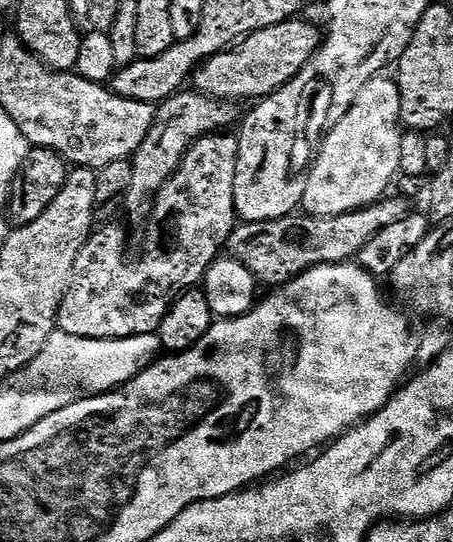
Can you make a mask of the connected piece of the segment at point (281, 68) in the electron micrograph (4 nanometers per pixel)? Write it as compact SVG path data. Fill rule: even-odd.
M295 17L289 22L262 28L249 38L245 38L243 42L233 46L232 49L215 54L209 62L204 62L197 68L194 75L195 89L205 94L207 98L216 98L219 102L243 104L243 102L251 103L253 100L269 98L274 91L281 90L287 82L294 80L294 76L298 76L298 72L302 72L302 68L306 68L306 64L311 62L312 57L318 52L322 41L321 27L319 30L312 22L300 21L299 17Z

